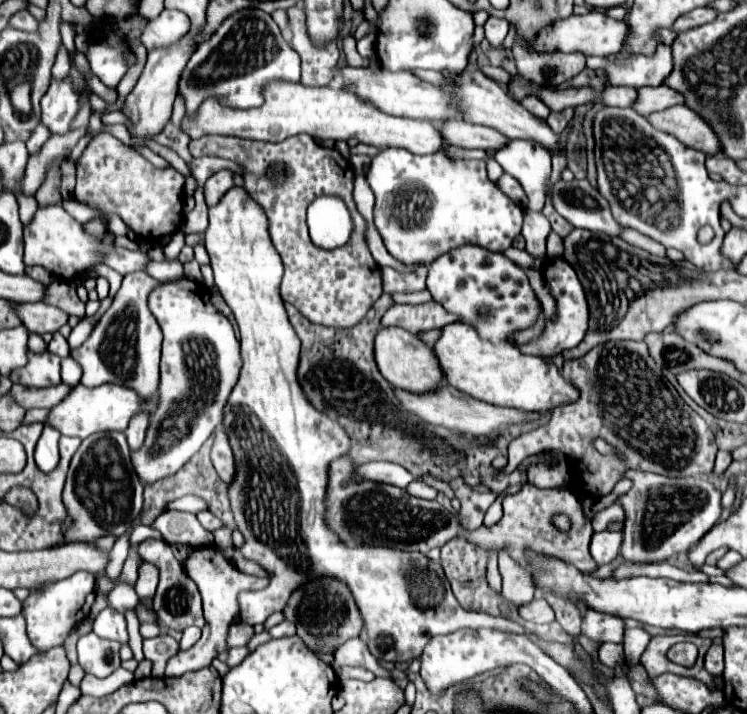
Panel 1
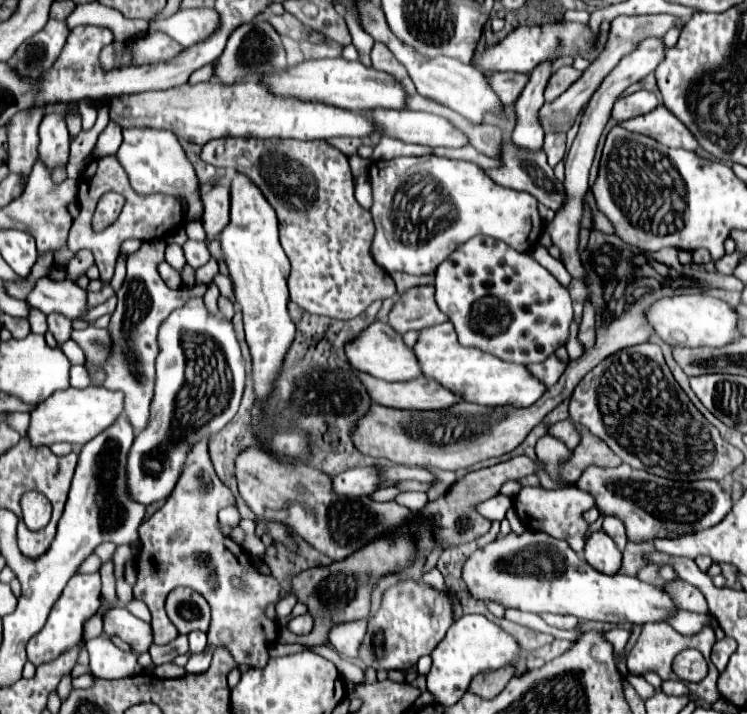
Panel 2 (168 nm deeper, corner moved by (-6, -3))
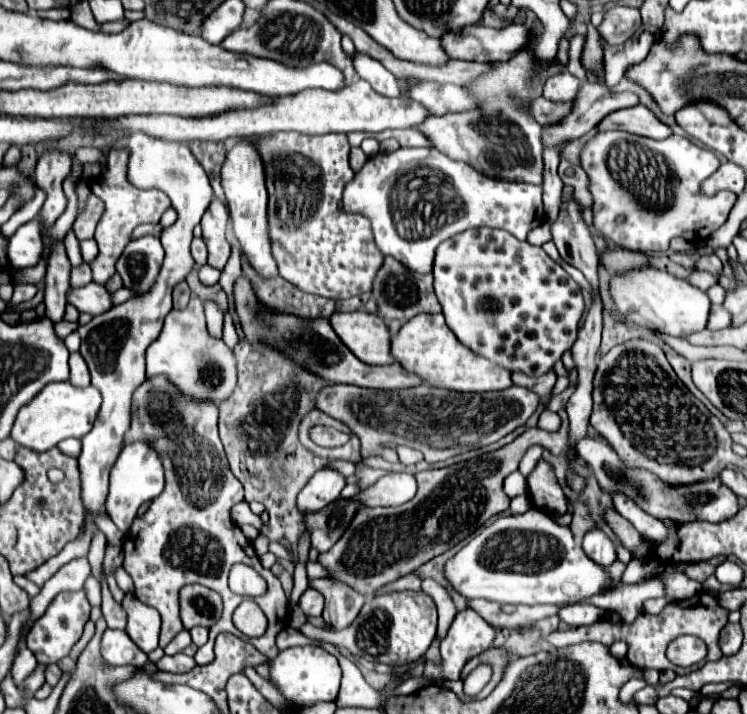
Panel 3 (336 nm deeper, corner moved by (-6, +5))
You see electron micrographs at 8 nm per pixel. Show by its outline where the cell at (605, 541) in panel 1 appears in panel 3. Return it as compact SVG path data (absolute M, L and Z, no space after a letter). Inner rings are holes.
M592 527L592 529L584 535L582 549L584 549L584 553L586 553L592 561L600 563L602 567L610 567L610 565L616 561L614 543L612 543L612 539L610 539L602 529Z

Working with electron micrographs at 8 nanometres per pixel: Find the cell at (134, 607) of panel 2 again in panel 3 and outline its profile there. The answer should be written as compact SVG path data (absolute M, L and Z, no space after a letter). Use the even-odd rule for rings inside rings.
M118 569L118 571L116 571L116 581L118 581L118 587L120 587L124 593L134 593L132 579L130 579L130 575L128 575L124 569Z

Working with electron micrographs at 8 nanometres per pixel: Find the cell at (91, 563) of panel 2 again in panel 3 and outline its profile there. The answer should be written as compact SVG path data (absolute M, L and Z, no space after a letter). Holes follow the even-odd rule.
M78 557L70 563L66 563L64 567L58 569L58 573L54 577L50 577L44 587L40 589L40 593L32 599L30 603L30 609L32 609L32 615L30 615L30 621L28 621L28 627L26 631L32 627L32 623L46 611L46 607L50 605L50 601L62 593L62 591L70 591L70 589L80 589L84 585L84 581L90 577L90 563L86 557Z

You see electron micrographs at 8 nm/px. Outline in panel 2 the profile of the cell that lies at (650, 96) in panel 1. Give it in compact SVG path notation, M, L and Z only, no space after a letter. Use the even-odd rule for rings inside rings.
M636 91L636 93L620 97L616 101L614 107L612 107L610 117L620 123L620 121L632 119L632 117L638 117L638 115L646 115L654 107L658 107L658 99L656 99L654 93L650 93L650 91Z

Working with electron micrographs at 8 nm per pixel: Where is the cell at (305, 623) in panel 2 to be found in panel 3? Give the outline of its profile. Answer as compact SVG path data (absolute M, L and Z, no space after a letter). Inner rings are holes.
M306 589L304 595L300 597L300 609L302 613L312 619L312 617L320 617L322 615L322 607L324 607L324 599L316 589Z

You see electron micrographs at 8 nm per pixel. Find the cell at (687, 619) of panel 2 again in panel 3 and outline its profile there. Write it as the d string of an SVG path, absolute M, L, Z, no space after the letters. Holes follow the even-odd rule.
M660 597L660 599L650 599L644 603L644 613L650 613L650 615L660 615L664 611L666 605L670 605L674 601L666 599L666 597Z

